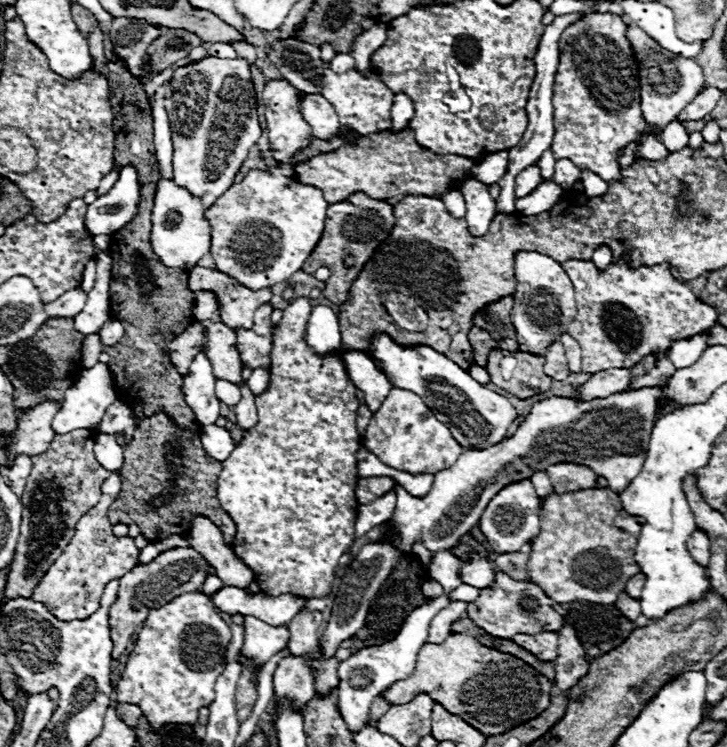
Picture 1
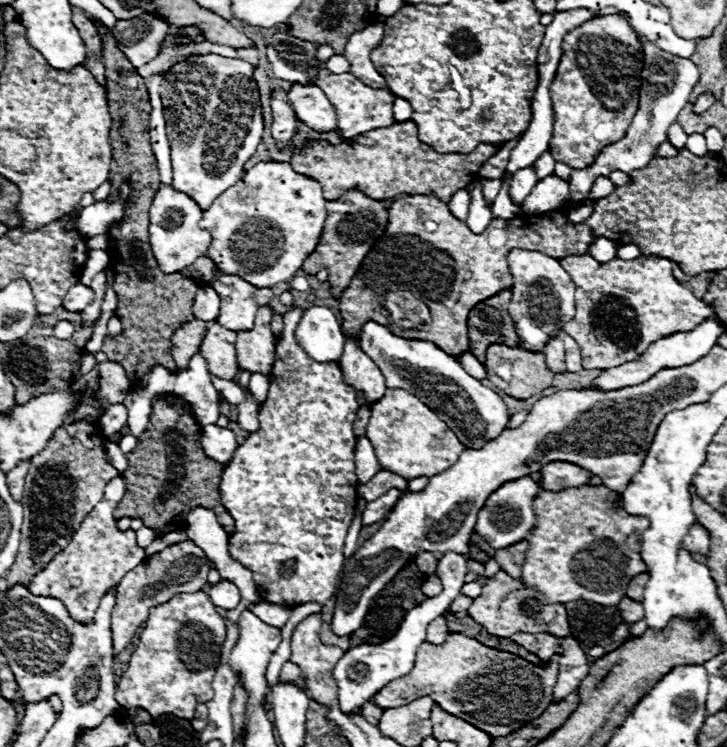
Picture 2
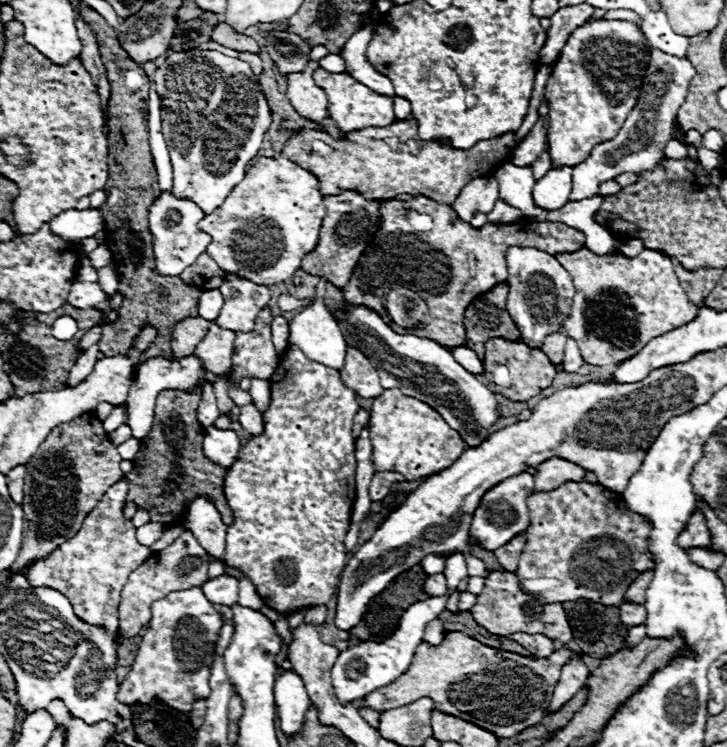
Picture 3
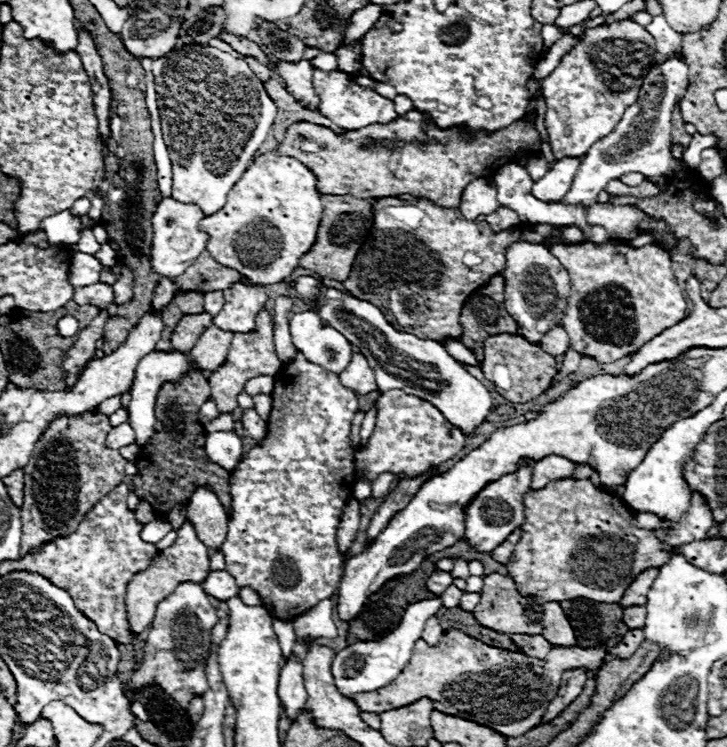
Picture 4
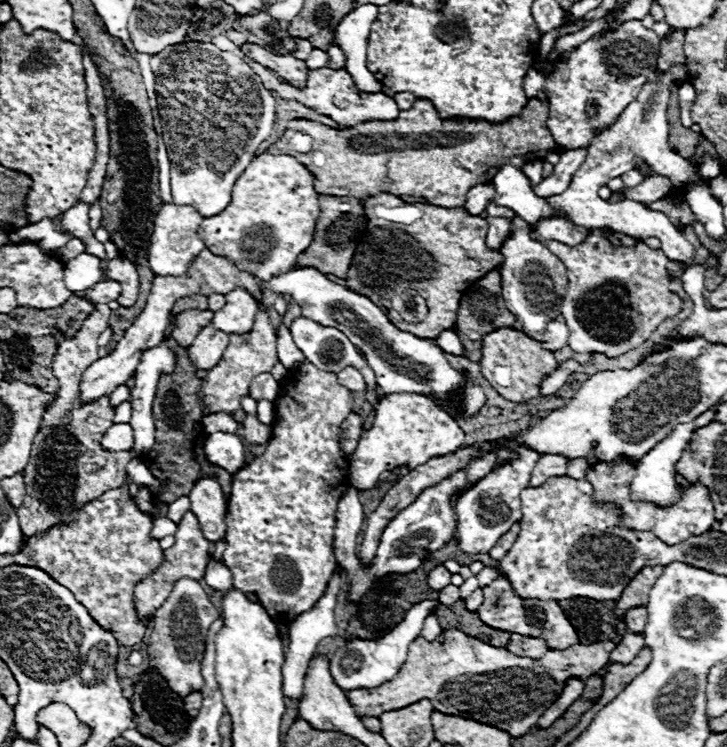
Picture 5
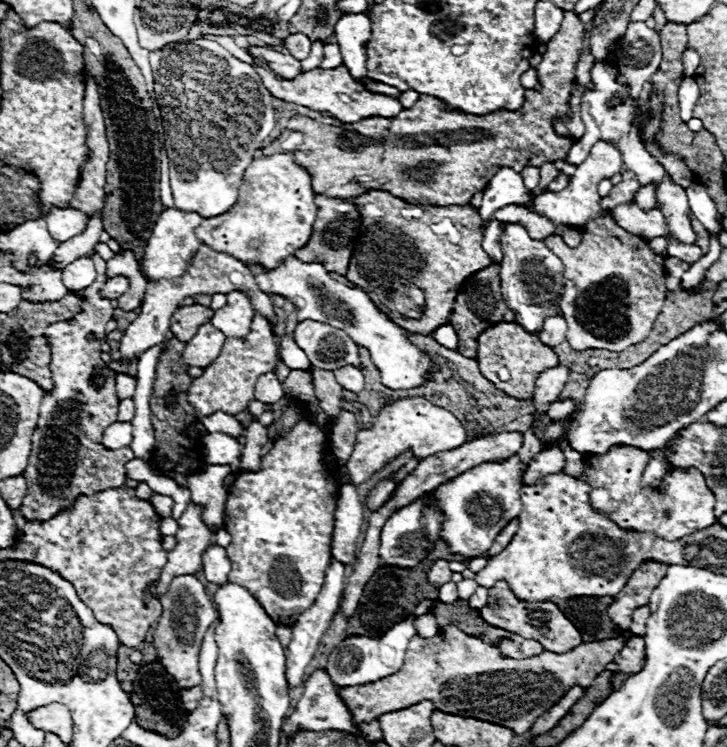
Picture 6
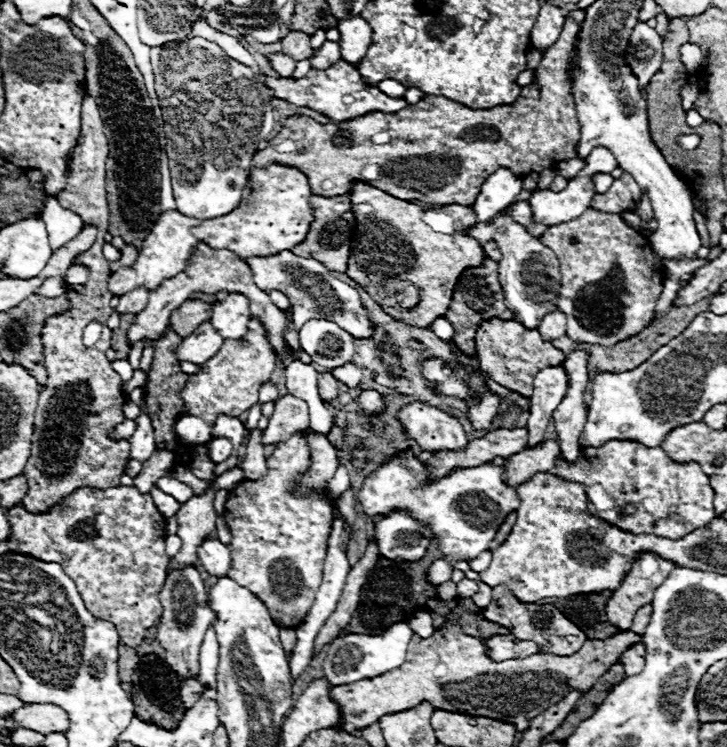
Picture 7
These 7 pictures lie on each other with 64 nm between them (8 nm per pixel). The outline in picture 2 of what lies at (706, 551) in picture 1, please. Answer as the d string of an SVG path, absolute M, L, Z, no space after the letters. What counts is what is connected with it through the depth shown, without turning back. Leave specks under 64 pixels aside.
M698 520L690 526L690 532L682 538L682 548L686 548L688 552L698 552L702 556L708 554L710 534L708 534L708 530Z

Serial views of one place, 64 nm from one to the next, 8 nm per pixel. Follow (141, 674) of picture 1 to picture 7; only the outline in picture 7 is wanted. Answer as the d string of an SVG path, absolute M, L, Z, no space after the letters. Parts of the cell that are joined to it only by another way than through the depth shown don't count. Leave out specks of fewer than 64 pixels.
M186 566L182 570L172 570L166 576L166 582L158 594L162 602L162 618L160 618L160 628L158 628L158 642L166 650L166 664L178 672L180 678L196 678L198 674L198 656L200 656L200 646L204 640L204 634L208 626L216 620L216 614L208 606L208 592L204 586L204 580L196 566Z

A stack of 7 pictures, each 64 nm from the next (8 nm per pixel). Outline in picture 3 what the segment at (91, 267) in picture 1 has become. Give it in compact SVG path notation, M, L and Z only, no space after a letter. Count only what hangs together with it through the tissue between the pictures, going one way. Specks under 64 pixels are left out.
M102 244L94 252L90 252L88 258L92 260L92 266L94 268L104 268L104 266L110 266L112 264L112 252L110 252L110 248L106 244Z

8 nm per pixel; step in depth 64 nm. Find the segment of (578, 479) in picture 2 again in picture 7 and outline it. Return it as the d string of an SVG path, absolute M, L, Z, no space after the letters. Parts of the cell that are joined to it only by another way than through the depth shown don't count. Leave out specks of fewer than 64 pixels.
M544 440L542 444L534 446L534 448L524 448L508 458L504 458L504 472L502 472L502 480L516 488L518 484L530 480L530 476L534 476L536 472L548 472L554 468L554 460L560 454L558 442L554 440Z

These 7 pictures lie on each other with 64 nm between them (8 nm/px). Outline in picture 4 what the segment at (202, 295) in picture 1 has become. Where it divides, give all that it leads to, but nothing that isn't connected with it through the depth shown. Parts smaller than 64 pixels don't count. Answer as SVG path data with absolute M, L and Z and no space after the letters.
M206 292L204 294L204 312L210 312L212 316L216 316L224 306L224 296L222 292Z

